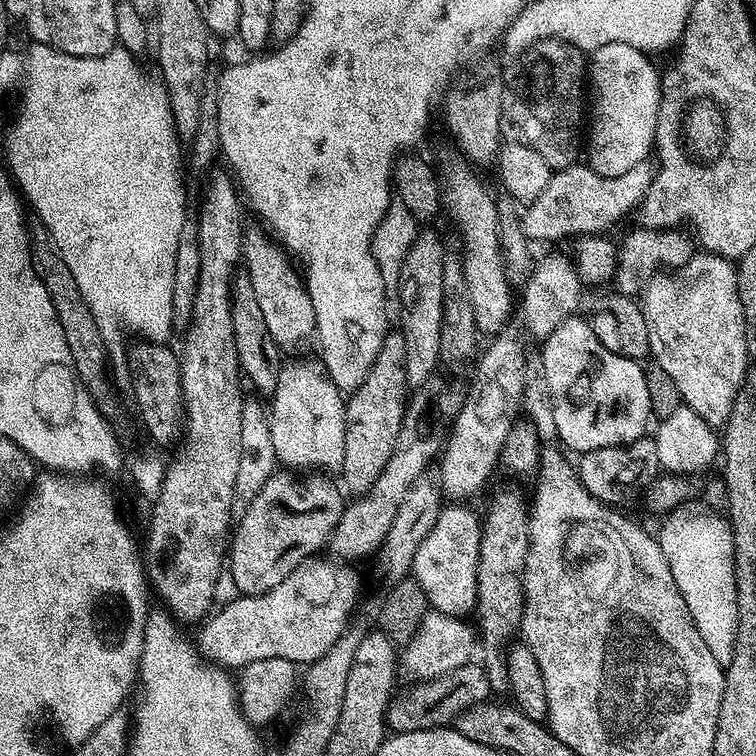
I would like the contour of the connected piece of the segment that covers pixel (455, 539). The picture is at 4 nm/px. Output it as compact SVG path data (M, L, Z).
M448 506L436 525L418 546L412 572L425 592L427 603L435 611L448 616L463 617L476 606L476 567L479 562L481 521L468 506Z

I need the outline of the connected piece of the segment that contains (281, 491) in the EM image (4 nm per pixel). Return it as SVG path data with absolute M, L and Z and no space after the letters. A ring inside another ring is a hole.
M287 471L278 472L259 485L256 497L249 502L240 525L238 520L230 536L226 572L234 580L240 596L256 596L274 590L300 563L315 557L319 548L327 545L346 507L346 500L328 492L326 485L312 484L303 496Z

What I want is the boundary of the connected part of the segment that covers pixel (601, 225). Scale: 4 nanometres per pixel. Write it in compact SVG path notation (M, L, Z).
M651 159L638 162L638 166L626 170L626 174L603 176L587 163L577 162L568 168L553 171L546 190L538 194L522 212L524 233L529 241L560 240L563 236L579 238L589 234L603 233L610 224L620 219L640 203L652 181L654 164Z

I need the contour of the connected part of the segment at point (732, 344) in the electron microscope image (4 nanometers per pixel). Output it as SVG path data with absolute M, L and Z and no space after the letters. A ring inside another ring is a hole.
M701 251L700 256L692 256L685 262L681 268L676 268L673 272L661 271L656 274L648 285L645 286L642 293L642 307L646 326L650 330L650 356L670 378L674 378L674 386L678 386L680 399L687 407L690 407L701 416L702 419L714 430L719 429L727 422L728 415L731 412L732 403L741 392L742 385L745 383L745 375L750 365L750 353L748 343L746 342L746 330L744 329L744 315L742 314L742 302L738 298L738 278L736 277L737 265L727 256L716 256L712 252Z

